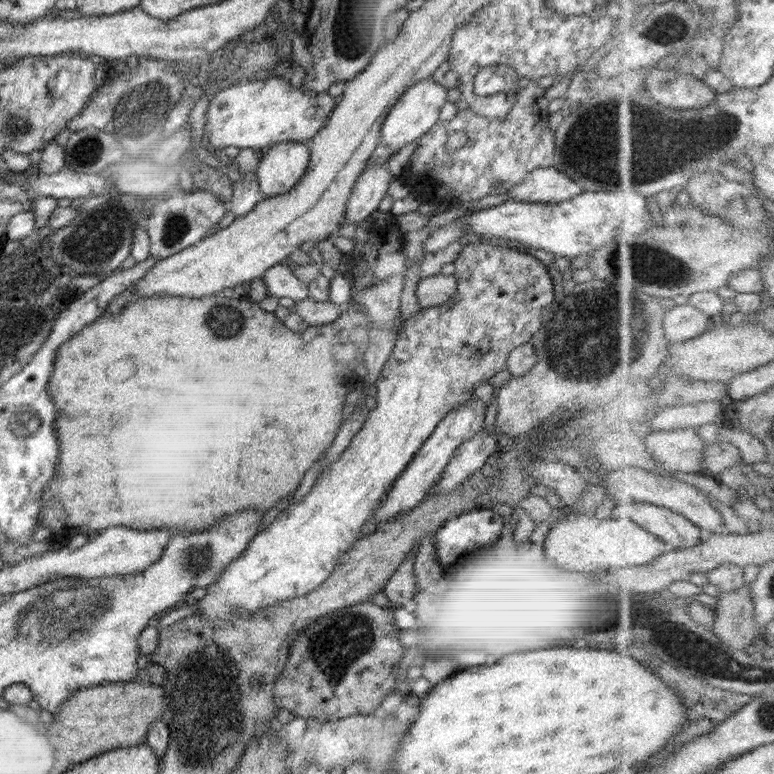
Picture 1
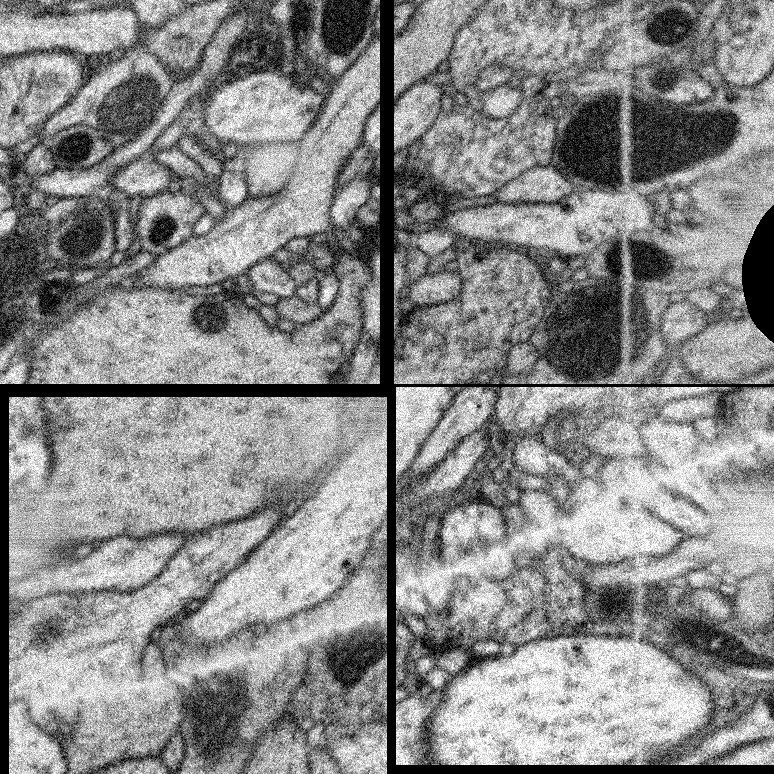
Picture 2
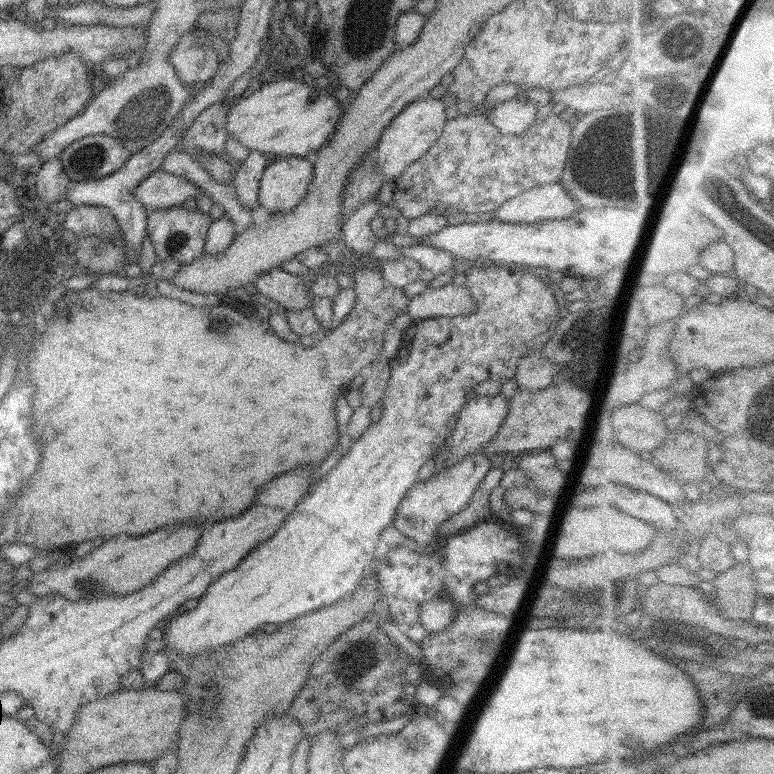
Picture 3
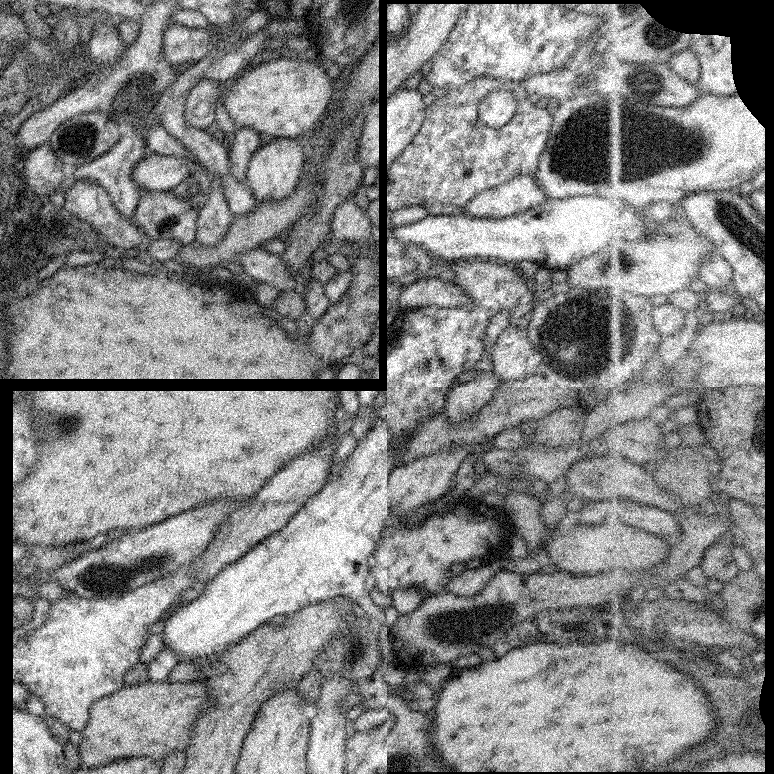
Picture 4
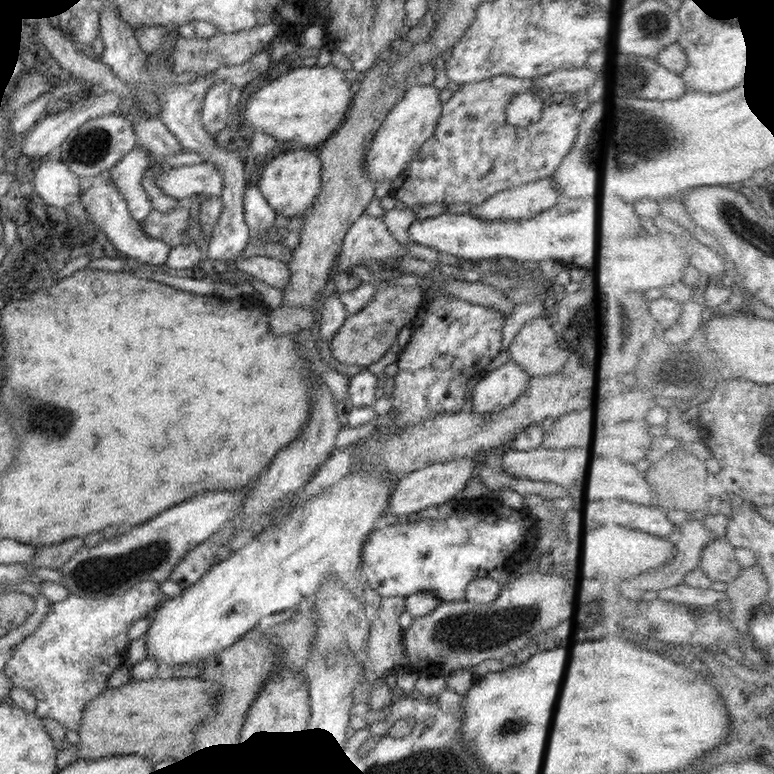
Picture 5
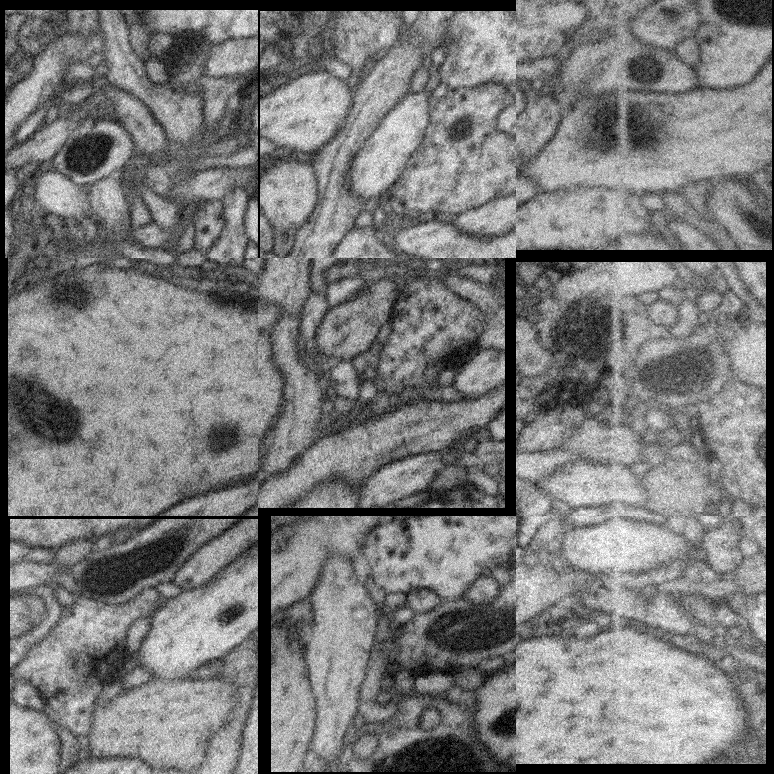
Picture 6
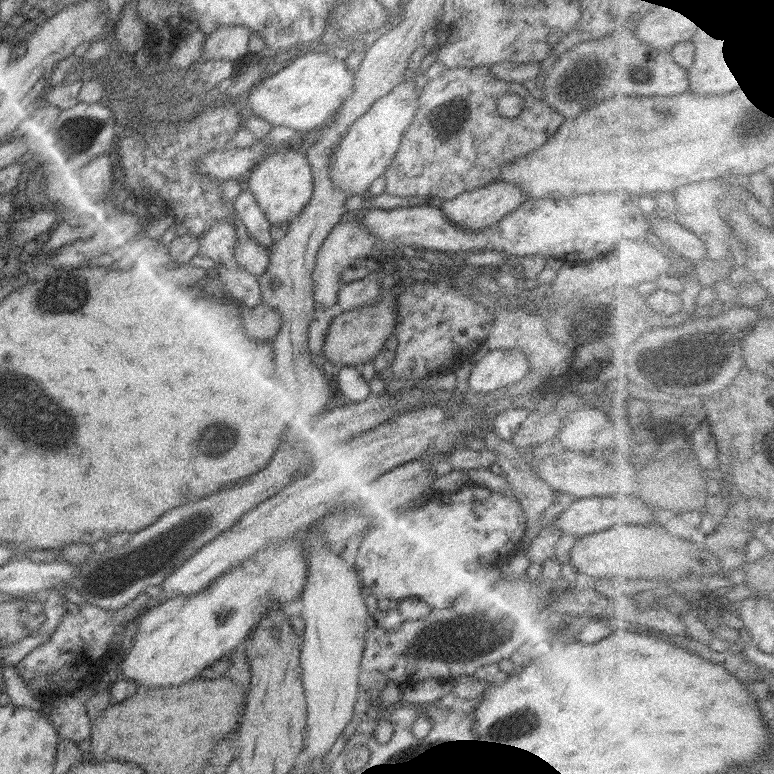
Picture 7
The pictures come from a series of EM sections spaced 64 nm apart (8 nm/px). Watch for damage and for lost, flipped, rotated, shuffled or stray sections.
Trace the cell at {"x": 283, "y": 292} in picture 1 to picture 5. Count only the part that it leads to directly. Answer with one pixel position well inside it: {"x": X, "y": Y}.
{"x": 274, "y": 272}

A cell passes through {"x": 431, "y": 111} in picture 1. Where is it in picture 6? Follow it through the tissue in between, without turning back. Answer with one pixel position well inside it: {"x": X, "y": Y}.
{"x": 378, "y": 164}

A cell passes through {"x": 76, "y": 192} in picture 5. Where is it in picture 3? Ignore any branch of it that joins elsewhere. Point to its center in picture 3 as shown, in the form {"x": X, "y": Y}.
{"x": 52, "y": 184}

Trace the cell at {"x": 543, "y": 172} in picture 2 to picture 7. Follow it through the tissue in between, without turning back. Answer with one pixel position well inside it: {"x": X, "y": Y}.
{"x": 473, "y": 211}

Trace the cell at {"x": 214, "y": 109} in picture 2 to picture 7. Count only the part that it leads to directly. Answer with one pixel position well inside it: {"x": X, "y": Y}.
{"x": 306, "y": 94}

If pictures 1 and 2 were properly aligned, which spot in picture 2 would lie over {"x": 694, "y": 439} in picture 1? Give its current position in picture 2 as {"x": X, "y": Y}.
{"x": 697, "y": 433}

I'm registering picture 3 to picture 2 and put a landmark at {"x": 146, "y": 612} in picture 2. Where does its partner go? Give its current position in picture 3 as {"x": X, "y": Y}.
{"x": 147, "y": 612}

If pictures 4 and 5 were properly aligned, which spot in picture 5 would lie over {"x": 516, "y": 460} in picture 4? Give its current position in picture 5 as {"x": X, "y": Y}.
{"x": 538, "y": 464}

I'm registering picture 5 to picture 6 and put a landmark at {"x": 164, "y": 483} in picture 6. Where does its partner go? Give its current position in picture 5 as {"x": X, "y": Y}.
{"x": 159, "y": 483}

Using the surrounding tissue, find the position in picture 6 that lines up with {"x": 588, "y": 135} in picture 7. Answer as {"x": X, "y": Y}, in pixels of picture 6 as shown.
{"x": 591, "y": 131}

